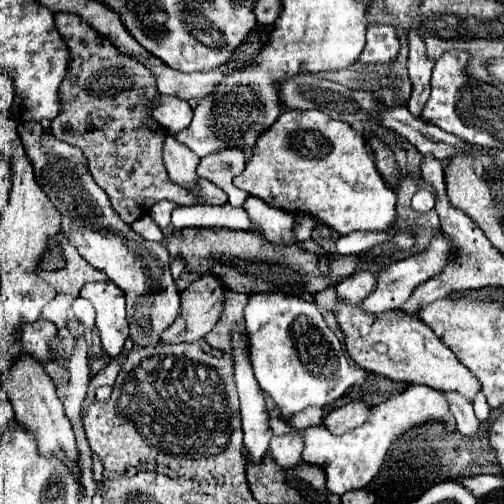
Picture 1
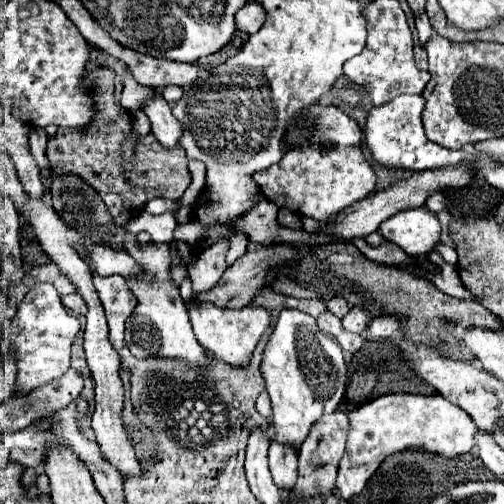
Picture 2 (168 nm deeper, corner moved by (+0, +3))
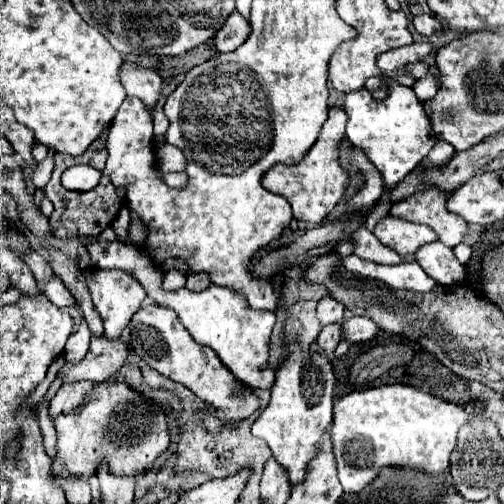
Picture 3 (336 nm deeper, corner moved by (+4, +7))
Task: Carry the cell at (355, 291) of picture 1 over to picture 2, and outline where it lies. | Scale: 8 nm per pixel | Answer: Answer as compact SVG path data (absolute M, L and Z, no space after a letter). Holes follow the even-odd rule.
M334 296L332 300L326 302L326 308L328 308L332 314L336 314L338 318L344 318L344 316L348 314L348 310L350 310L350 304L348 304L342 296Z

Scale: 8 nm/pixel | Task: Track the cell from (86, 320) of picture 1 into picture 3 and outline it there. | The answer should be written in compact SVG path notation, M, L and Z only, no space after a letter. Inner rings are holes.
M54 276L52 280L46 282L46 286L44 286L44 296L46 296L52 304L56 304L58 308L74 306L74 302L76 302L76 298L70 294L70 290L64 286L64 282L62 282L58 276Z

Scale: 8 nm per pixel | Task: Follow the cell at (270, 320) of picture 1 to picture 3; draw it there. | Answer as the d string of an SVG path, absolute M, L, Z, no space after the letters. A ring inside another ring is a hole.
M290 316L286 324L286 348L288 358L276 370L276 382L272 386L272 398L268 408L252 424L252 434L264 438L274 454L274 460L288 472L290 486L298 486L306 480L310 460L320 450L320 440L332 424L332 394L334 394L334 370L324 354L302 352L298 346L300 322Z

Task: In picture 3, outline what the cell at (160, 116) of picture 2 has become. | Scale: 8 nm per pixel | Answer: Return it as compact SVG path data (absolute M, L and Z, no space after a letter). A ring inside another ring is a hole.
M122 60L118 74L128 96L138 96L146 104L146 108L154 110L154 104L162 88L162 78L152 68L146 68L128 60Z

